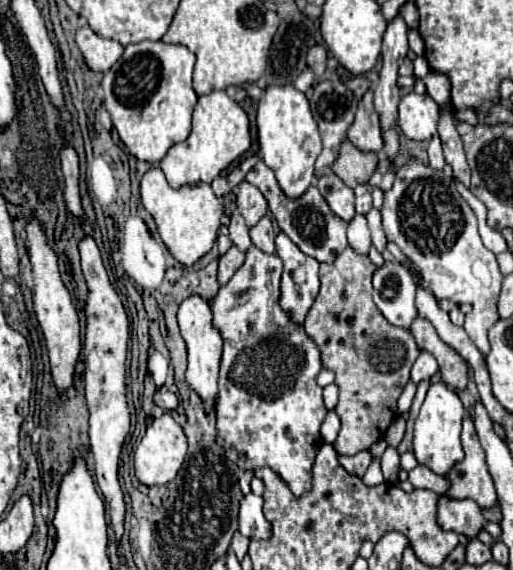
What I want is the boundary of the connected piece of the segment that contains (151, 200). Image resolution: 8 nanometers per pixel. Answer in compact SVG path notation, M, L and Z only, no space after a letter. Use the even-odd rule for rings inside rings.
M159 167L149 169L140 182L140 197L143 207L153 215L157 231L167 245L169 253L185 267L191 267L205 253L211 251L218 237L223 205L215 197L211 185L185 185L181 189L171 189L163 171Z

